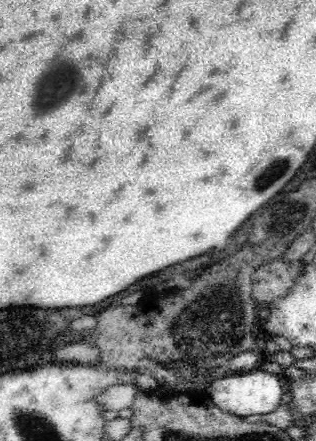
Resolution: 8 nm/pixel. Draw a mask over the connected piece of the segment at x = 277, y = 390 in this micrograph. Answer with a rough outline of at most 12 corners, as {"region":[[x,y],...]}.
{"region":[[229,373],[209,399],[237,417],[269,415],[283,397],[281,375]]}

